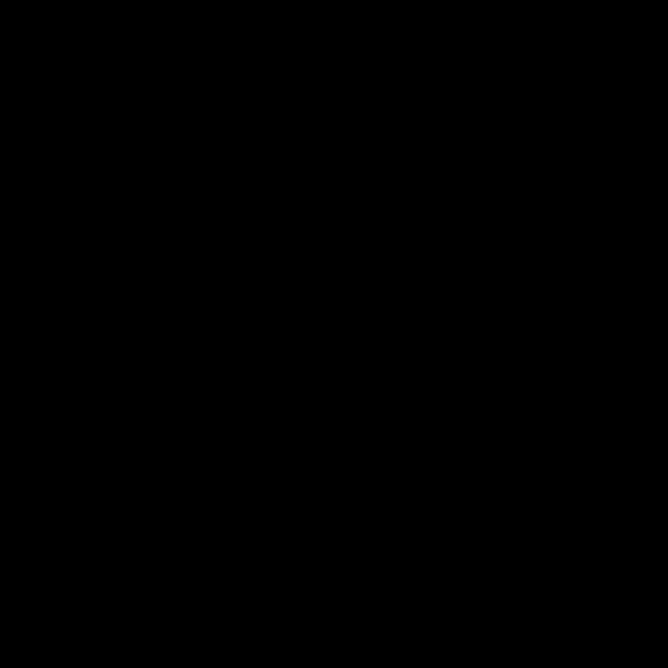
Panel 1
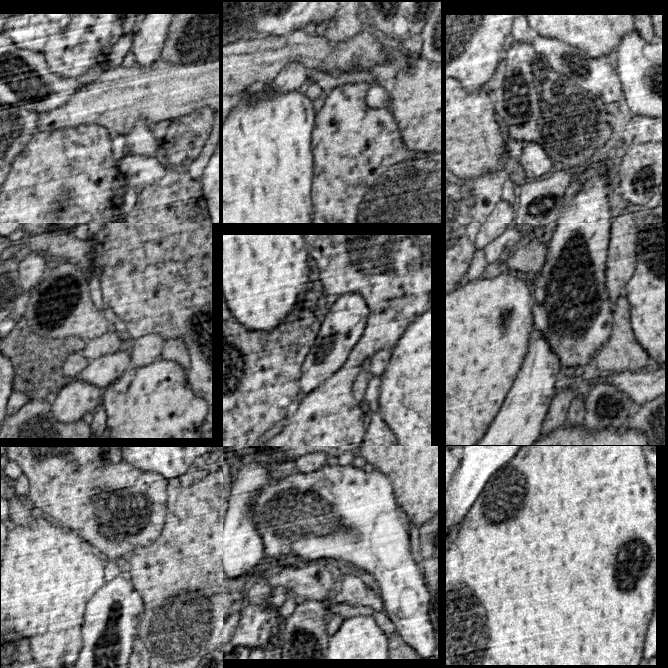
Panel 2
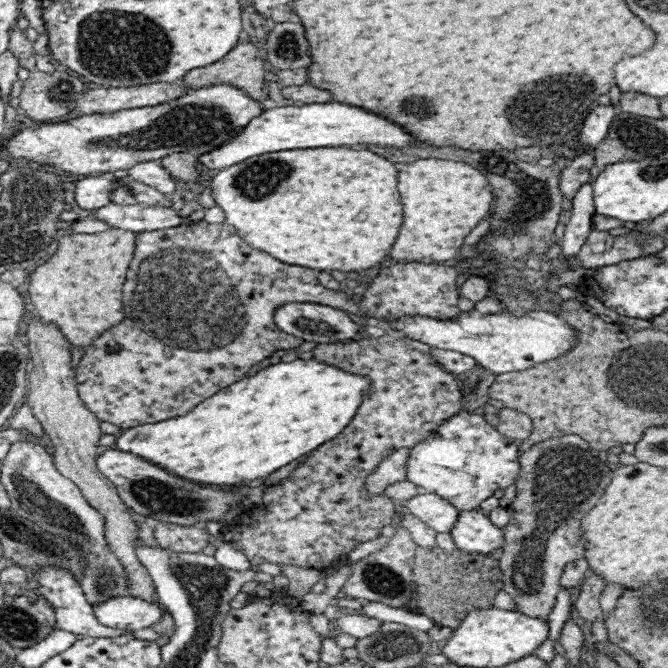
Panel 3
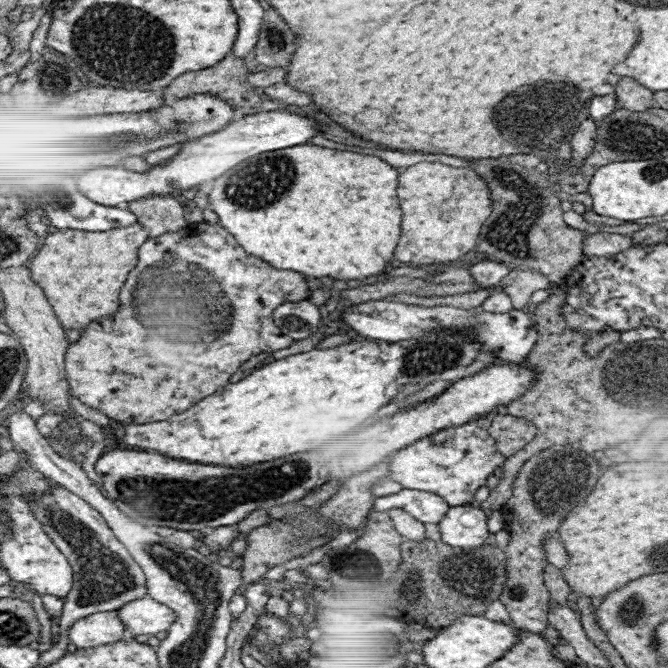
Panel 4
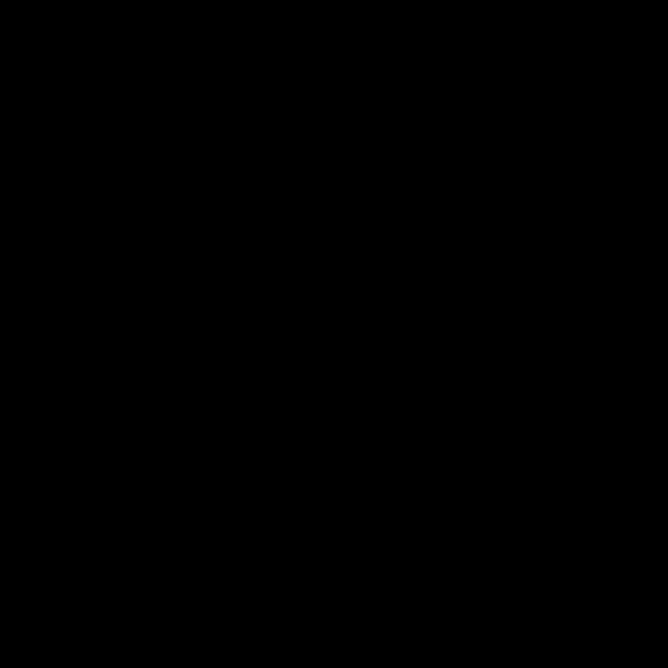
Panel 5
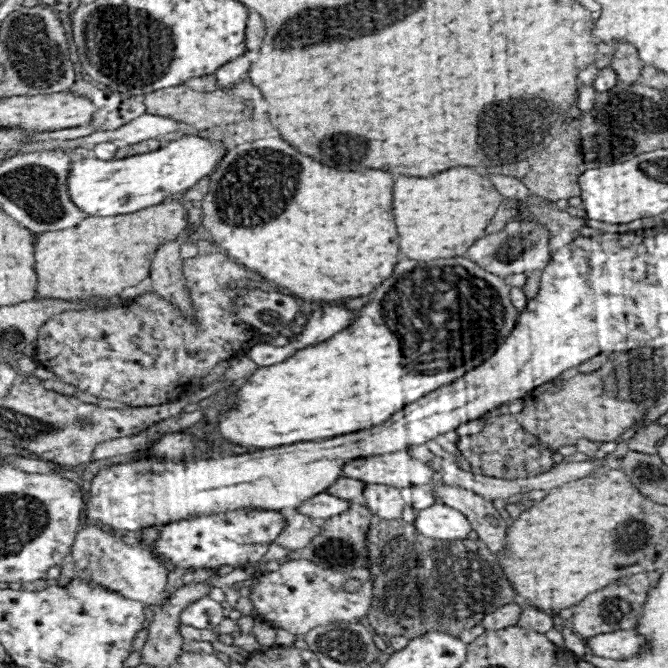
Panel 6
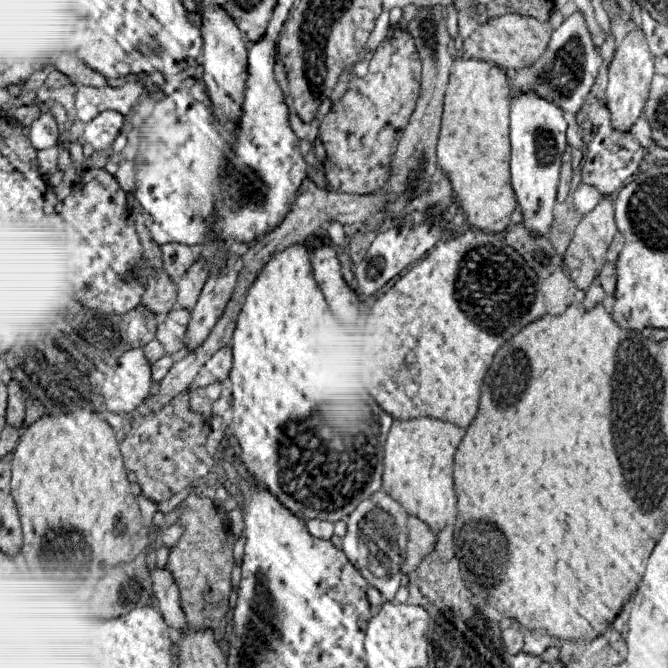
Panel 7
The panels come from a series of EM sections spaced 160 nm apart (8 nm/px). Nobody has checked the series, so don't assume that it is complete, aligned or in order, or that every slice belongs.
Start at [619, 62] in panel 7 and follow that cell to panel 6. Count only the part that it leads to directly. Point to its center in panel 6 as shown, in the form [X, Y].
[46, 113]

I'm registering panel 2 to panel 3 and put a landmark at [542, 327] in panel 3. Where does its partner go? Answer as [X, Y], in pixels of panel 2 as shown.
[260, 522]

